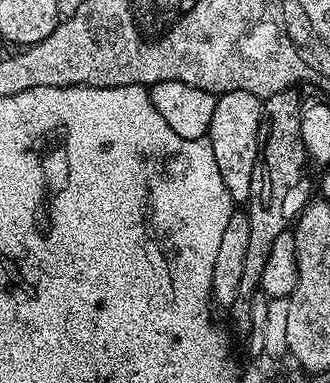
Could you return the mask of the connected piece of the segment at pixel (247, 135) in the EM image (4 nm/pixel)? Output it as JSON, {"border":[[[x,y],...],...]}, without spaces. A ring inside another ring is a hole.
{"border":[[[229,91],[228,93],[221,93],[216,96],[215,106],[213,107],[213,119],[209,123],[207,128],[207,137],[213,147],[213,159],[217,159],[217,171],[221,171],[221,179],[225,183],[225,187],[229,191],[232,202],[245,203],[249,199],[249,187],[253,183],[253,171],[255,170],[255,164],[257,163],[257,155],[259,154],[259,124],[263,118],[263,101],[257,95],[253,95],[249,91]]]}

